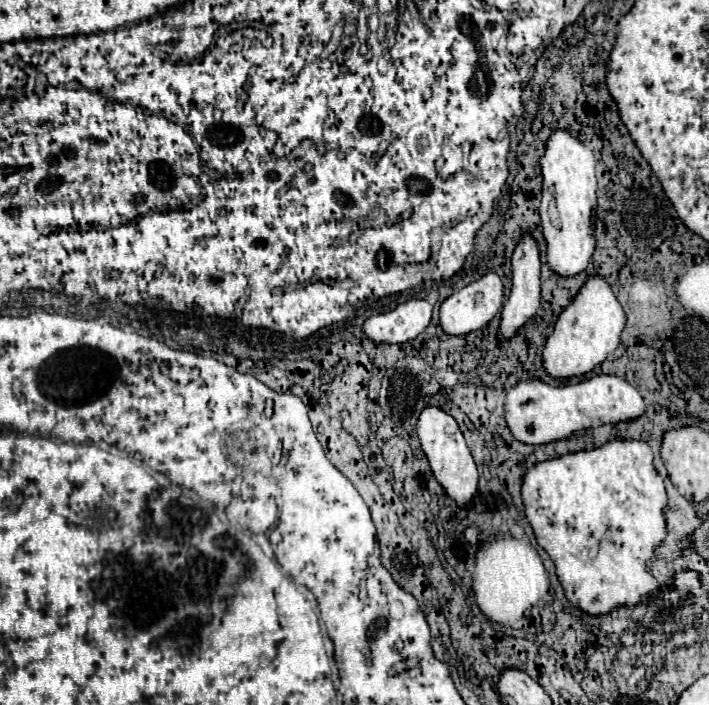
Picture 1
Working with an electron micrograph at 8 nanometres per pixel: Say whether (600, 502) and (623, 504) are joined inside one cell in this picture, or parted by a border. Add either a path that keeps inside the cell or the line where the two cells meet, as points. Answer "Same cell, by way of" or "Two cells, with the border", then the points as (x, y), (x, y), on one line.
Same cell, by way of (612, 506)

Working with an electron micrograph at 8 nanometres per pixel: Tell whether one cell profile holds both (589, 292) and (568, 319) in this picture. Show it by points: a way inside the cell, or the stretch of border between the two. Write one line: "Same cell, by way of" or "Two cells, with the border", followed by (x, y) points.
Same cell, by way of (577, 306)

